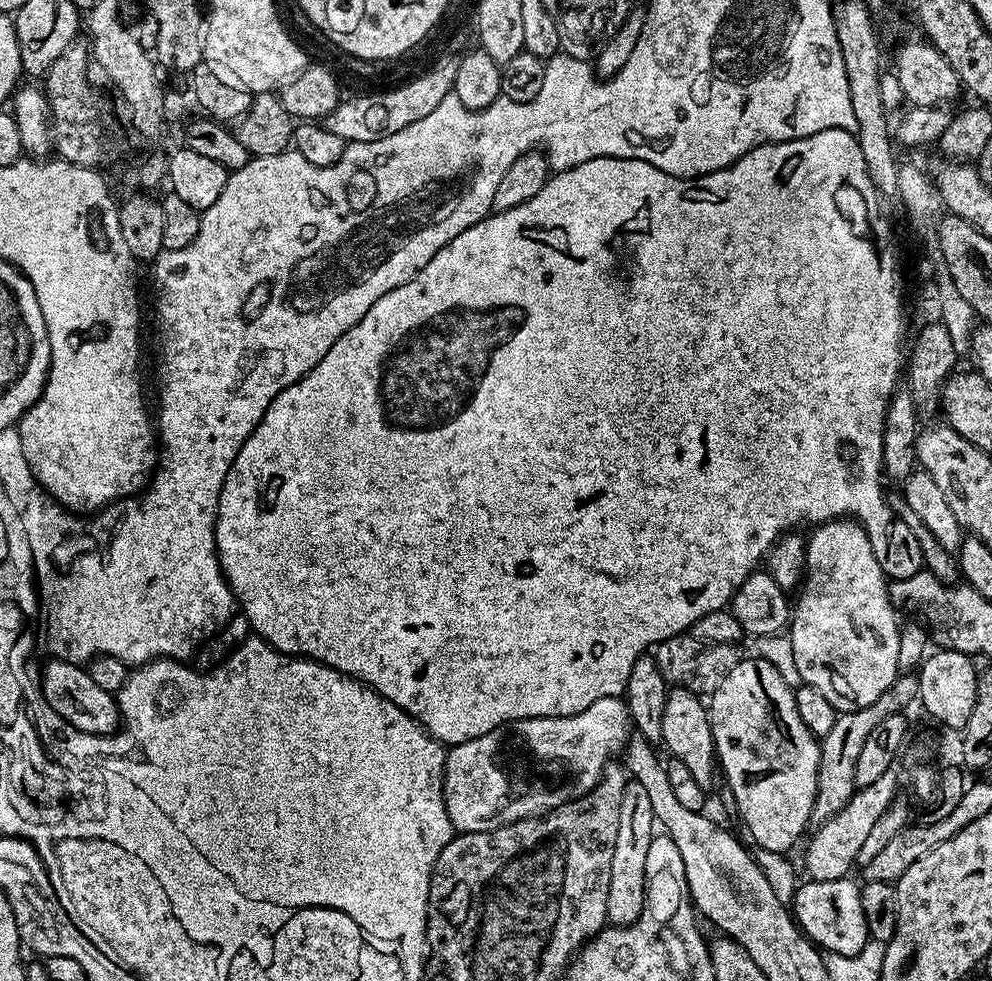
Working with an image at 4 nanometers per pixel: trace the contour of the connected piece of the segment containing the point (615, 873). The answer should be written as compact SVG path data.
M629 779L626 790L622 790L622 810L618 814L618 838L614 841L614 862L610 862L610 894L606 894L606 914L608 924L623 926L635 924L644 909L644 885L650 879L650 842L654 835L654 825L657 823L654 810L650 806L650 798L646 795L646 789L636 780Z

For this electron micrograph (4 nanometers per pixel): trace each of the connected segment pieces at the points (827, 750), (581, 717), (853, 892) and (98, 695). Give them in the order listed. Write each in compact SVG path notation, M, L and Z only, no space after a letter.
M897 675L895 682L891 684L884 694L876 702L865 708L859 708L853 712L841 712L836 717L830 734L826 734L820 740L820 765L818 766L818 782L816 783L816 797L812 807L811 823L819 826L826 823L838 810L850 802L850 798L856 793L856 779L854 778L854 766L858 766L858 753L866 743L870 730L882 722L882 718L903 713L907 704L916 704L920 695L920 682L915 675Z
M619 696L598 698L598 702L594 702L586 710L582 710L573 716L543 716L543 718L530 718L529 720L511 720L509 724L503 724L494 730L490 730L490 734L482 734L482 738L474 738L470 742L454 744L447 749L444 757L444 806L446 814L450 818L453 829L457 833L462 833L489 832L499 828L502 824L513 824L531 816L542 816L546 812L552 812L558 806L584 796L595 784L599 784L604 774L604 767L610 763L610 758L615 757L612 756L615 752L623 753L629 739L628 706Z
M852 878L842 880L813 880L801 883L796 889L794 919L800 931L825 953L844 956L858 954L869 942L866 918L862 915L861 885Z
M55 658L49 659L47 663L40 676L40 692L49 710L61 716L69 729L84 732L87 736L110 736L119 729L120 712L113 693L101 690L97 684L90 682L87 671L79 664Z

